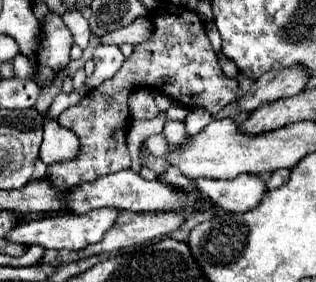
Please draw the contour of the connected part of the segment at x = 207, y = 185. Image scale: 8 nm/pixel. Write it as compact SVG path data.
M240 174L232 180L196 178L196 188L216 206L228 212L244 212L254 208L266 194L266 184L256 174Z

